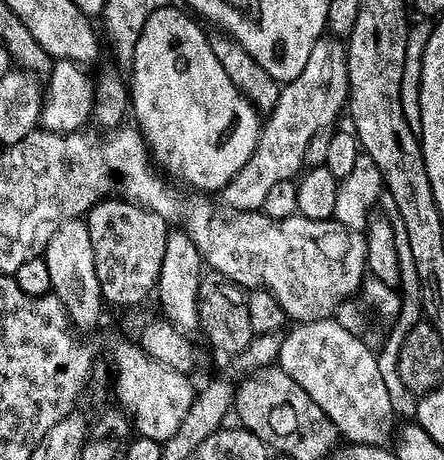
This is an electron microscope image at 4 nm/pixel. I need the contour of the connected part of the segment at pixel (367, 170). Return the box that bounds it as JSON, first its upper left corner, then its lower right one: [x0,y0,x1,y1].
[333,158,424,419]

